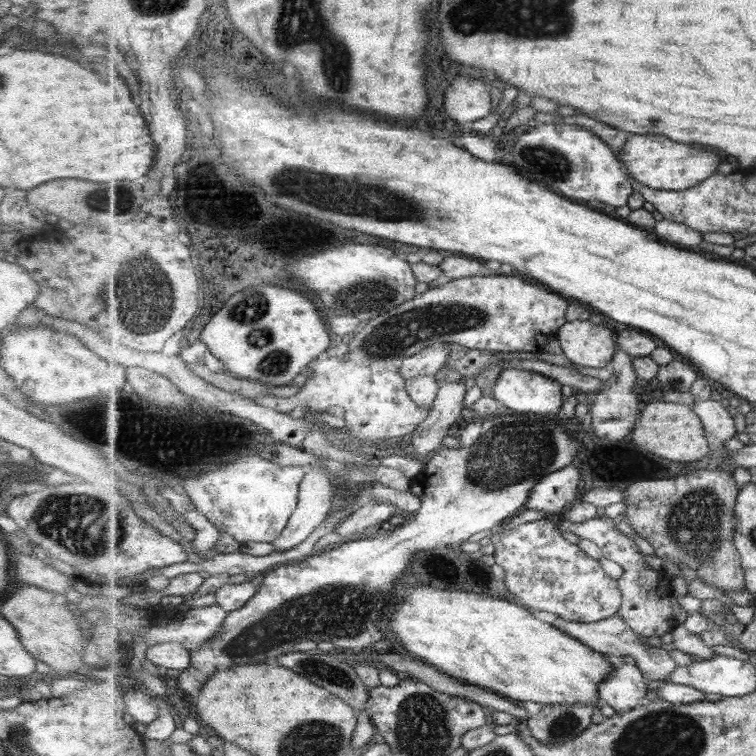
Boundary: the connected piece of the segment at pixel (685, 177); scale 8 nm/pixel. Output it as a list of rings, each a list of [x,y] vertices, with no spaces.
[[[630,136],[620,150],[619,157],[632,178],[655,190],[689,190],[717,174],[721,164],[717,154],[689,148],[687,144],[673,142],[667,136]]]

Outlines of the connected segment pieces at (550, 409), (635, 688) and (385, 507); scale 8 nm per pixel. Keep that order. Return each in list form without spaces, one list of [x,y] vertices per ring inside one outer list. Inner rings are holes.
[[[523,368],[503,369],[490,395],[507,408],[545,417],[561,415],[561,384],[539,372]]]
[[[613,657],[612,663],[614,671],[600,684],[600,698],[603,702],[615,702],[611,706],[617,713],[625,713],[639,707],[639,700],[644,702],[653,693],[647,689],[637,665],[627,664],[622,657]]]
[[[370,500],[363,508],[356,510],[351,516],[346,517],[347,520],[343,524],[339,524],[337,534],[351,536],[351,534],[363,532],[365,528],[373,528],[373,526],[386,528],[387,525],[391,525],[391,522],[398,521],[395,508],[397,507],[390,503],[379,503]],[[383,522],[389,522],[389,524],[383,524]]]

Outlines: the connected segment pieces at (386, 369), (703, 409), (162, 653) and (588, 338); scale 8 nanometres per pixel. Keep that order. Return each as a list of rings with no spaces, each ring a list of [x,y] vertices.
[[[348,340],[335,347],[337,354],[333,357],[337,364],[323,376],[308,378],[301,390],[292,397],[269,398],[273,408],[279,412],[291,412],[293,408],[314,409],[315,413],[326,412],[331,406],[341,406],[347,410],[347,427],[351,435],[362,443],[378,440],[407,440],[412,432],[431,415],[431,408],[421,408],[412,396],[409,396],[407,380],[400,374],[401,360],[373,360],[368,364],[355,364],[346,360],[349,352]]]
[[[717,398],[698,400],[693,408],[701,417],[712,450],[725,452],[725,442],[737,436],[733,414]]]
[[[181,642],[150,643],[145,659],[157,666],[164,666],[179,672],[192,666],[192,652]]]
[[[585,320],[565,323],[557,339],[563,354],[571,363],[591,368],[603,368],[612,362],[619,344],[617,331],[607,325],[593,325]]]

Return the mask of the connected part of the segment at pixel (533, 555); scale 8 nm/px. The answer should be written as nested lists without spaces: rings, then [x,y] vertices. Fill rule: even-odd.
[[[545,518],[523,523],[502,533],[497,529],[490,533],[491,543],[495,550],[493,558],[505,572],[504,584],[512,596],[522,600],[529,612],[534,610],[541,616],[558,616],[567,620],[584,623],[597,622],[604,618],[617,615],[623,602],[622,590],[618,580],[605,574],[598,560],[591,558],[581,547],[563,538],[559,525]]]

